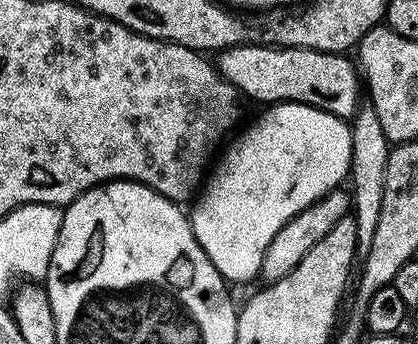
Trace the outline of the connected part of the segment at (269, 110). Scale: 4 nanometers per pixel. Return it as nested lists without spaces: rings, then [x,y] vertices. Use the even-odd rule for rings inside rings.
[[[287,102],[265,107],[261,112],[264,113],[240,137],[237,135],[223,149],[190,208],[194,238],[220,275],[233,285],[257,279],[264,251],[274,234],[306,206],[318,202],[327,192],[337,191],[343,185],[340,183],[349,179],[352,167],[352,129],[341,117],[309,104]]]

